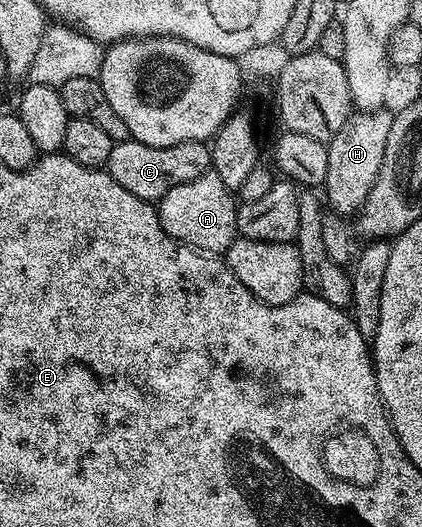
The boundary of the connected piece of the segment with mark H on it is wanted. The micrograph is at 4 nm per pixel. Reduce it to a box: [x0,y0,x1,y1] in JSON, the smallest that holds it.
[324,108,394,215]

